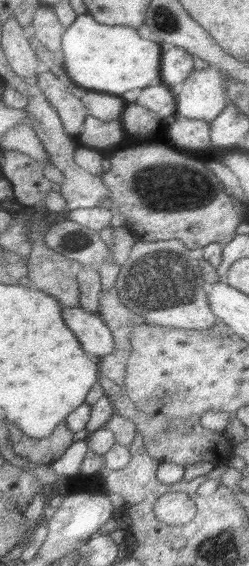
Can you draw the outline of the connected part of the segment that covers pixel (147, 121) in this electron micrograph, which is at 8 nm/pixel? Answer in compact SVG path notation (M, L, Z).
M128 99L126 107L124 107L124 113L120 117L120 123L124 127L128 145L130 143L146 143L146 141L154 139L158 135L156 133L158 119L160 117L156 117L152 111L148 111L142 105L136 105Z

